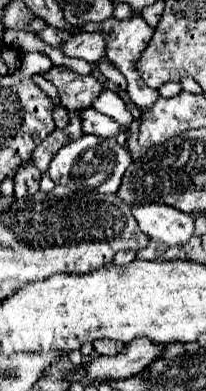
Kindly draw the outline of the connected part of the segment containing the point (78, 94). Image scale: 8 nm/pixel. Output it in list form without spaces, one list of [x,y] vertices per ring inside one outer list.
[[[51,67],[51,71],[47,71],[45,77],[53,81],[53,85],[59,91],[61,105],[69,111],[91,107],[103,91],[103,83],[97,77],[79,75],[67,67]]]

